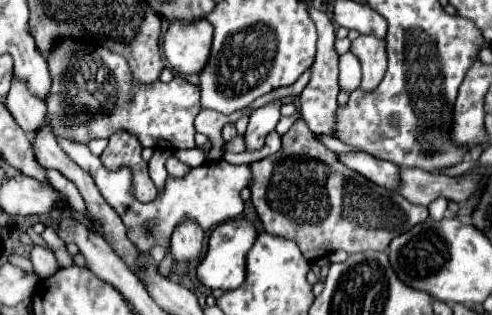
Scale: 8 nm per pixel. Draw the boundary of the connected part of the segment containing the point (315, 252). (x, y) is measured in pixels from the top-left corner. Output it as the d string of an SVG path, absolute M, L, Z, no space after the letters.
M302 117L294 121L294 125L282 135L282 149L262 161L252 163L250 169L254 175L250 185L252 203L264 229L272 235L296 241L308 261L316 261L340 249L346 253L368 249L384 251L394 237L410 231L410 227L428 219L426 207L414 205L408 199L402 199L402 195L396 195L396 191L374 185L356 171L342 167L342 163L338 163L338 155L318 141L318 137L306 127L306 121Z

